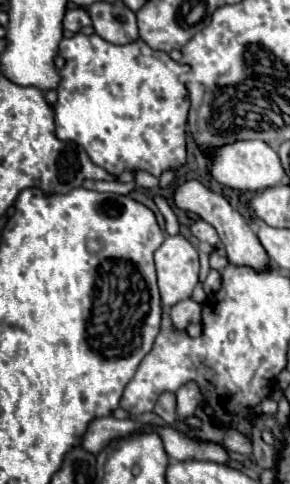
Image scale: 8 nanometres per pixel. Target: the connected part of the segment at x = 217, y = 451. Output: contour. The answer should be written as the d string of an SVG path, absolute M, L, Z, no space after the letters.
M158 427L158 433L162 435L166 453L176 459L176 461L186 461L186 459L204 459L204 461L216 461L216 463L226 463L228 455L222 447L214 443L200 443L194 441L170 427Z

